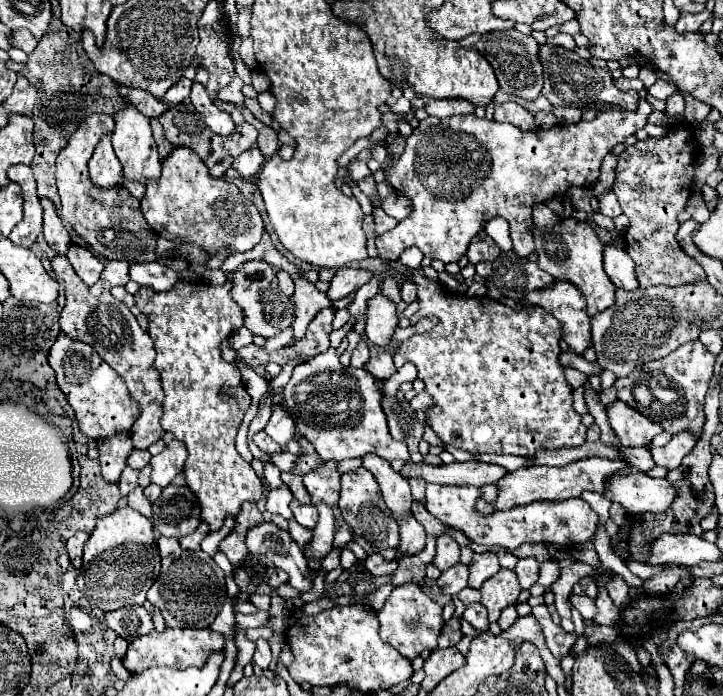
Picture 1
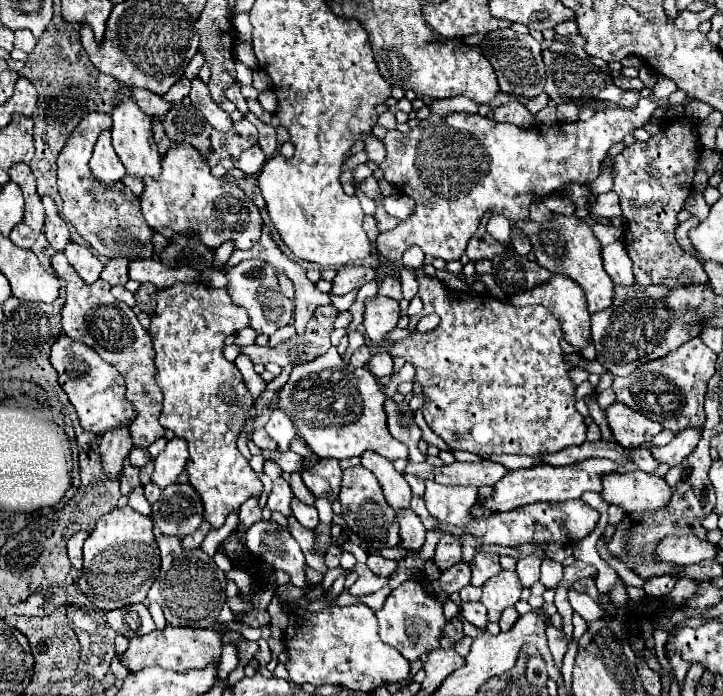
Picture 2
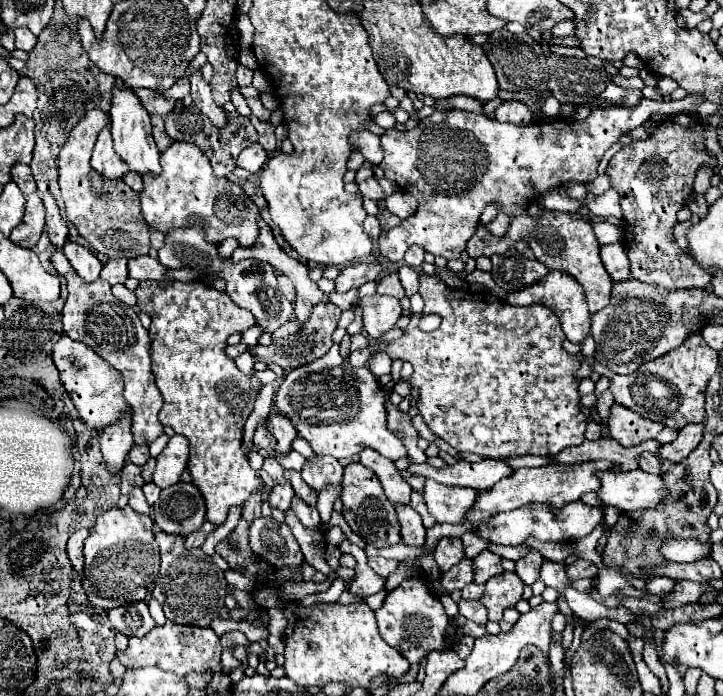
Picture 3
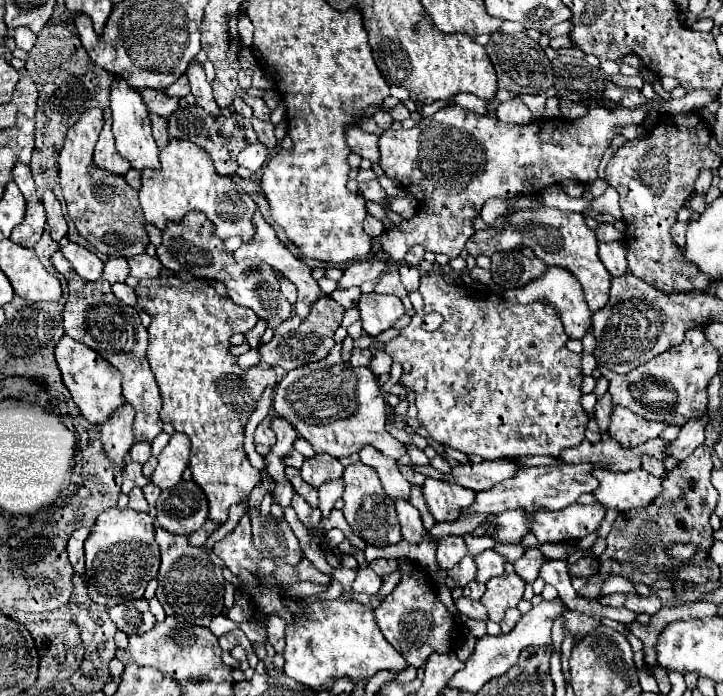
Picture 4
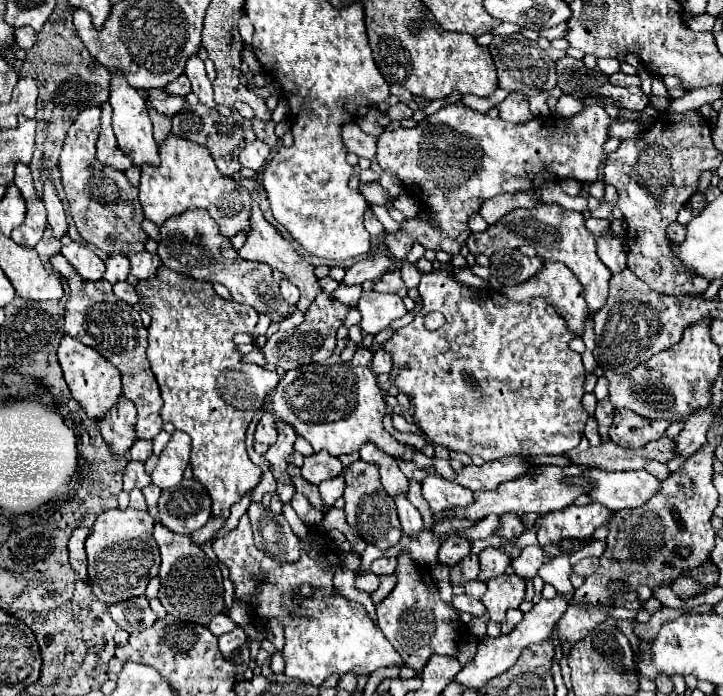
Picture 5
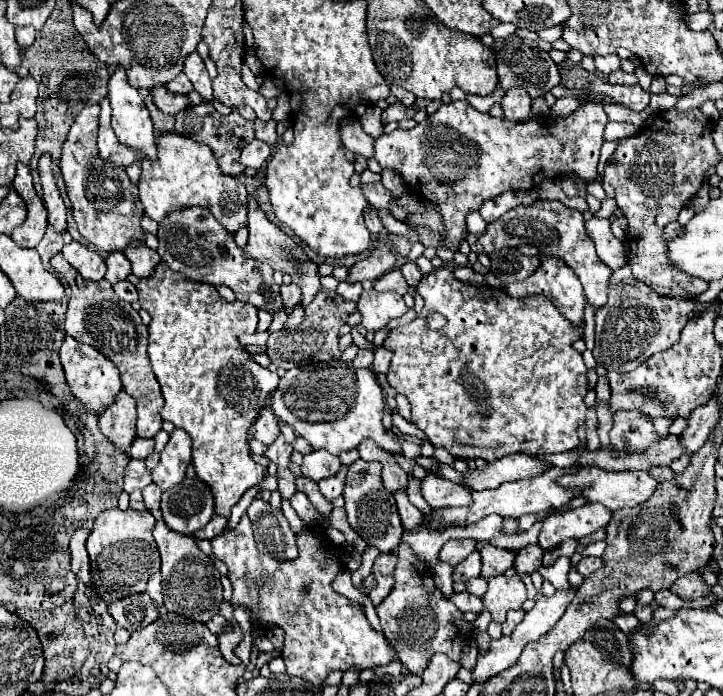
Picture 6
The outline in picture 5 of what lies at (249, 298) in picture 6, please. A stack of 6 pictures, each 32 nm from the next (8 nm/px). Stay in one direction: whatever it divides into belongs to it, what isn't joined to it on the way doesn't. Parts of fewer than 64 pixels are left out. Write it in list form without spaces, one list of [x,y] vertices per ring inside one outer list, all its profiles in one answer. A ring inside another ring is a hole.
[[[188,210],[180,216],[168,218],[164,226],[160,226],[160,236],[162,240],[158,244],[158,256],[166,268],[192,276],[196,280],[224,284],[230,290],[232,300],[252,306],[258,314],[270,316],[272,322],[290,316],[290,306],[284,302],[284,298],[280,298],[280,288],[272,278],[272,268],[268,264],[254,262],[242,264],[242,260],[236,256],[236,250],[230,248],[228,238],[220,236],[216,222],[212,222],[206,210]]]

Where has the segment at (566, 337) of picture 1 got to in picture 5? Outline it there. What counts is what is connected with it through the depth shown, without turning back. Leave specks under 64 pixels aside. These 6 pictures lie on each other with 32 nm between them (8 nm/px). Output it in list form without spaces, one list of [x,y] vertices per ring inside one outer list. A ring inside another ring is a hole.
[[[546,262],[544,270],[538,272],[534,278],[530,278],[528,282],[520,284],[520,288],[506,288],[504,294],[512,300],[512,302],[530,302],[532,298],[546,298],[552,306],[556,306],[556,312],[560,312],[560,316],[566,320],[568,330],[574,336],[582,336],[584,334],[584,322],[588,320],[590,312],[588,306],[584,302],[584,294],[582,294],[582,286],[578,282],[578,278],[572,274],[572,270],[568,270],[564,264],[558,266],[554,262]]]

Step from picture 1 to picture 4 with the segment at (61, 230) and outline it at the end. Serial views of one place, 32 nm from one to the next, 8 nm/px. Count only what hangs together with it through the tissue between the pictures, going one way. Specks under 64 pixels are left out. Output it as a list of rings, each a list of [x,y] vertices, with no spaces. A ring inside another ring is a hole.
[[[46,192],[42,196],[42,202],[44,202],[44,208],[46,208],[46,224],[48,224],[48,230],[50,230],[50,236],[54,242],[62,242],[62,238],[68,234],[68,226],[66,226],[66,220],[62,216],[62,208],[60,208],[60,202],[56,200],[56,196],[52,192]]]

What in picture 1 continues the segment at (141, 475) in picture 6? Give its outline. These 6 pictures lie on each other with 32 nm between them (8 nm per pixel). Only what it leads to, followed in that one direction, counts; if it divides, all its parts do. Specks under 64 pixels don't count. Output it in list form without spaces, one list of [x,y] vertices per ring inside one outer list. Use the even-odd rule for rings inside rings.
[[[126,466],[124,472],[122,472],[122,478],[118,482],[120,494],[128,496],[128,492],[132,492],[136,486],[138,486],[138,470],[132,470],[130,466]]]

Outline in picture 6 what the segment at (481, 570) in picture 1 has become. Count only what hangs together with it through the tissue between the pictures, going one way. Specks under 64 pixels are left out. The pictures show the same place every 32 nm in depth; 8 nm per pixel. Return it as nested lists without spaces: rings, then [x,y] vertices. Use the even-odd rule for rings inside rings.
[[[490,544],[480,550],[480,556],[482,556],[480,576],[486,580],[504,574],[508,568],[512,568],[512,562],[514,562],[514,552],[504,550],[504,548],[496,548]]]

